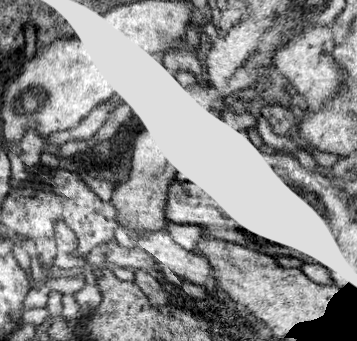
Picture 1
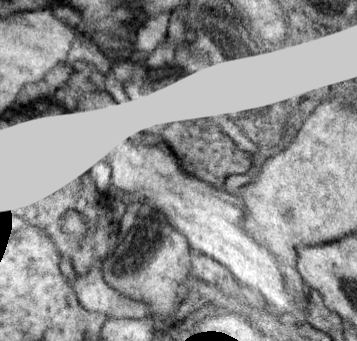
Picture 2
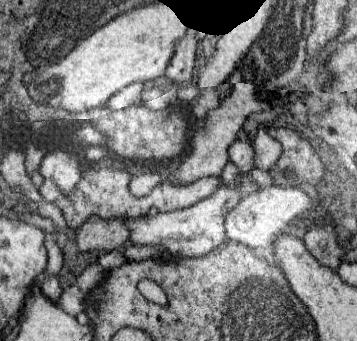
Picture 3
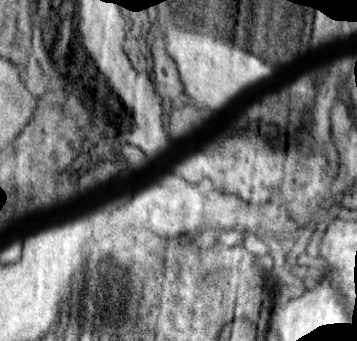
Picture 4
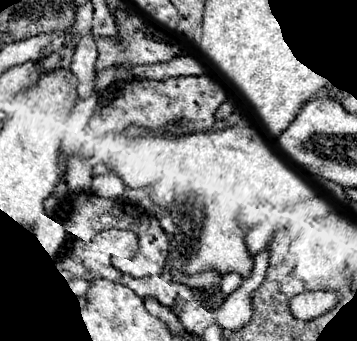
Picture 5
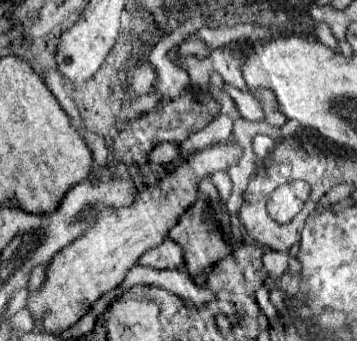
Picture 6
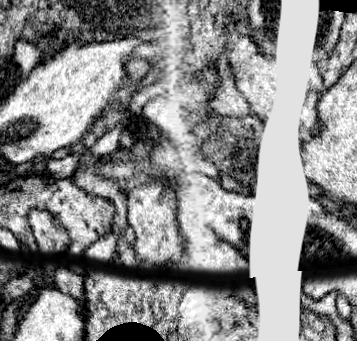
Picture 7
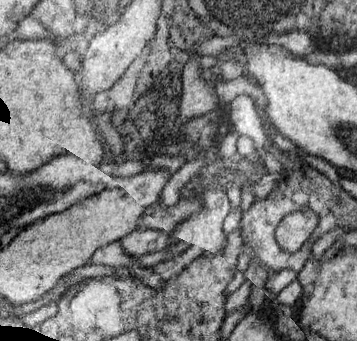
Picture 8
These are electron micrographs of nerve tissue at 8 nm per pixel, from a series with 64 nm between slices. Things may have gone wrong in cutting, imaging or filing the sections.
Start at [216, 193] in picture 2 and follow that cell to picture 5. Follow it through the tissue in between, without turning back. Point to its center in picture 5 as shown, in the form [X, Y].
[232, 163]

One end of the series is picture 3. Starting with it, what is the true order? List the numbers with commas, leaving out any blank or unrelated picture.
3, 4, 1, 7, 8, 6, 5, 2

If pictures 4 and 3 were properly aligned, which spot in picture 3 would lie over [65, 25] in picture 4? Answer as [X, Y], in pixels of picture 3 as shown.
[279, 13]

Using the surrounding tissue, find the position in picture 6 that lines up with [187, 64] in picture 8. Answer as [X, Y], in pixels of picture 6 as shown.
[155, 56]

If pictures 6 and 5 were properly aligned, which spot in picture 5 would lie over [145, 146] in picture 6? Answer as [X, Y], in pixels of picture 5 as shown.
[190, 104]

